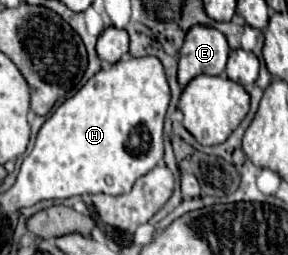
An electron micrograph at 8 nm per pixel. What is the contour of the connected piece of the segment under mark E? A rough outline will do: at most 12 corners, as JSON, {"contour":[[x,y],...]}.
{"contour":[[196,24],[186,34],[178,82],[222,76],[230,46],[216,28]]}

